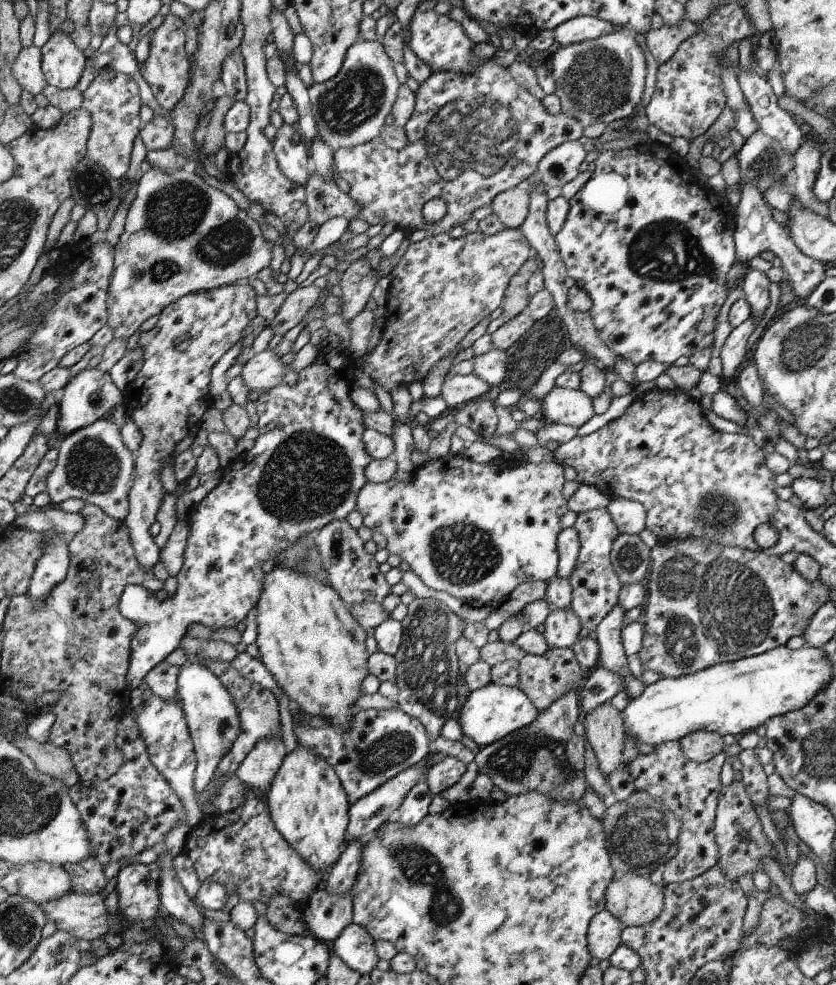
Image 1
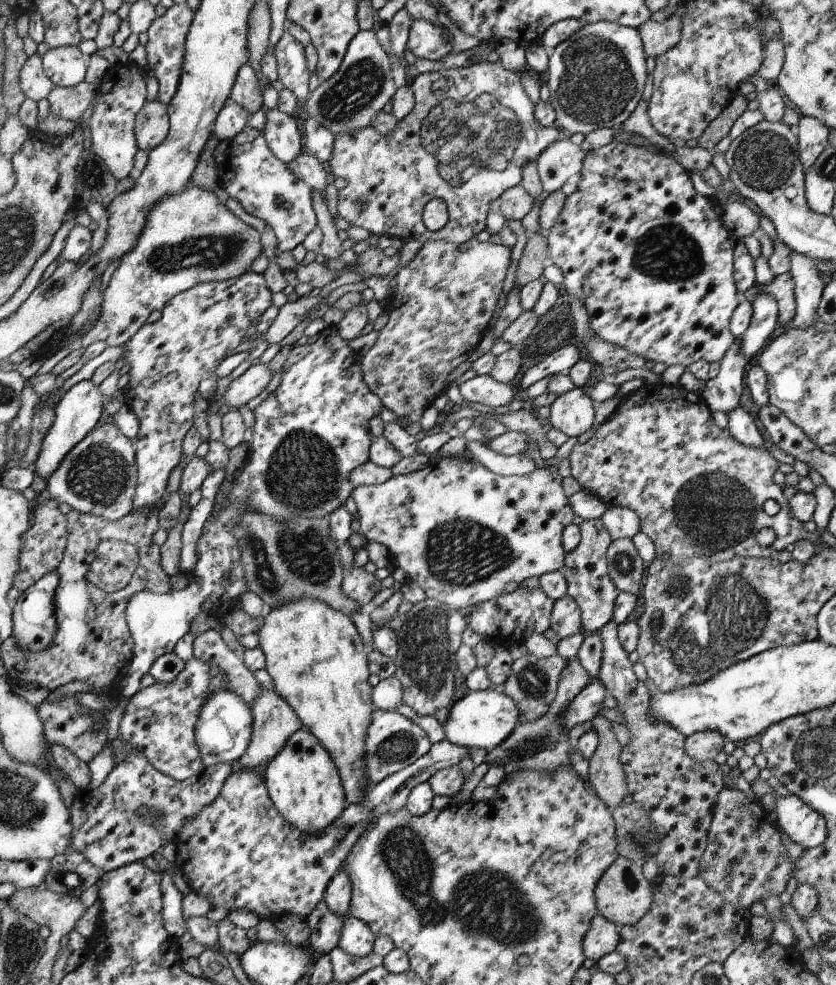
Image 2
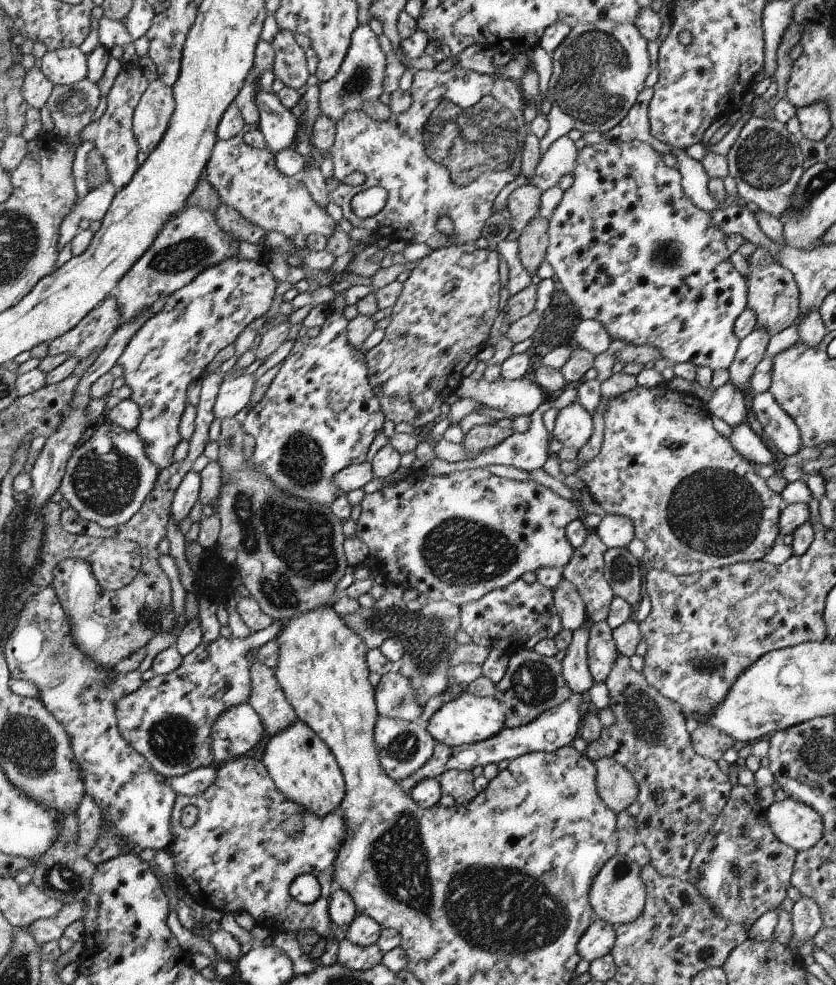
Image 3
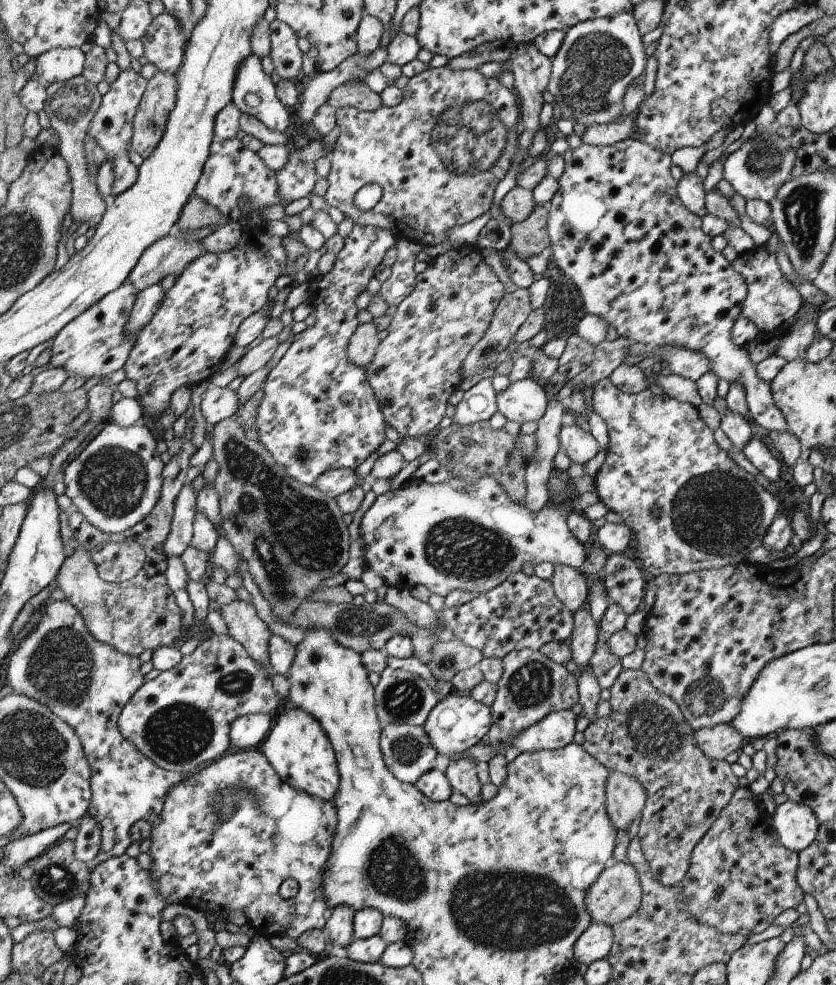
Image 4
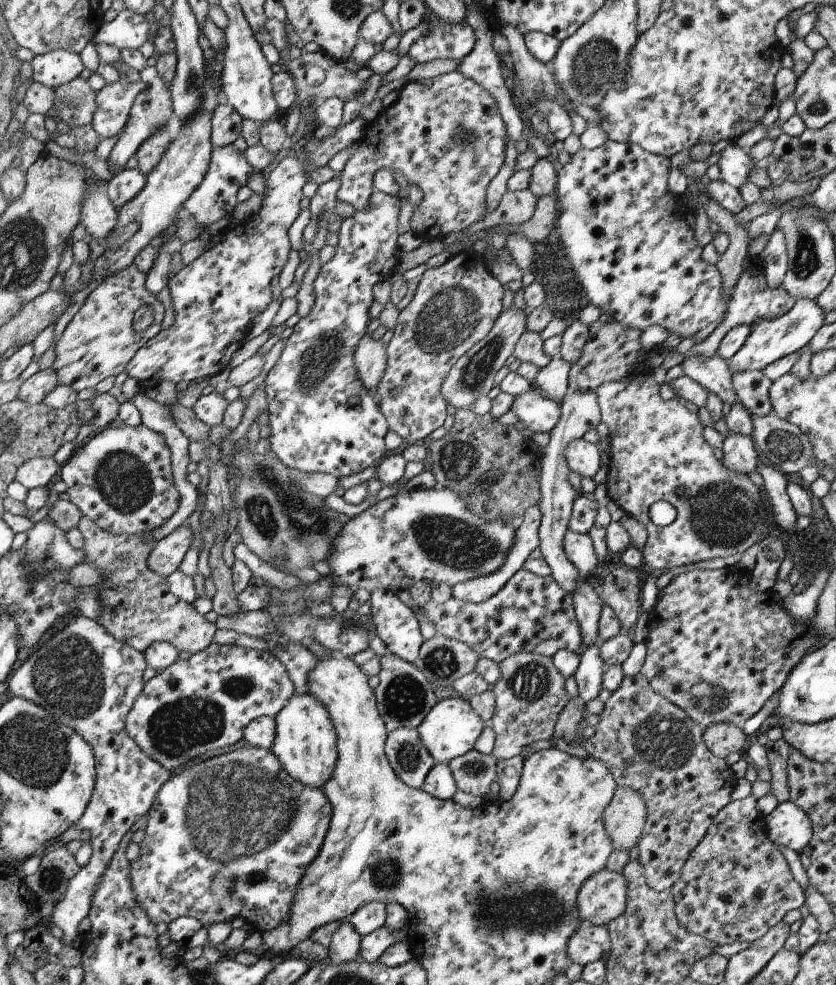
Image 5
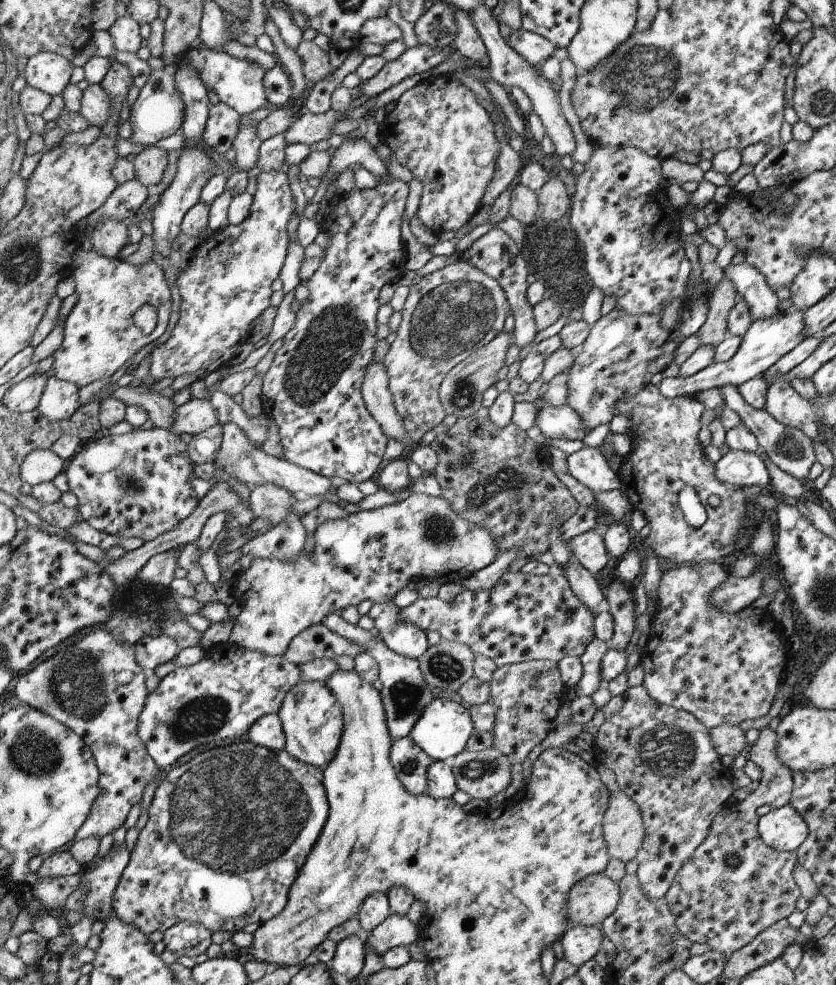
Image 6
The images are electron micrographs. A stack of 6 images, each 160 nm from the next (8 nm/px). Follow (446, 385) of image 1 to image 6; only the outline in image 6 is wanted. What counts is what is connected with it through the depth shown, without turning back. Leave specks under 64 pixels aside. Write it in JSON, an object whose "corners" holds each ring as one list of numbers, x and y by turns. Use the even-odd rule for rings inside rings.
{"corners":[[541,405,535,425,546,438,552,440,582,441,591,431,583,423,579,412,570,405,561,407]]}

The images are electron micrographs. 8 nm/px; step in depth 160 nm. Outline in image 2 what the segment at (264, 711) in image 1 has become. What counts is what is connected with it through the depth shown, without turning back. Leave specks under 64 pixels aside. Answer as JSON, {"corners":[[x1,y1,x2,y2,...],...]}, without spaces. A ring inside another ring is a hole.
{"corners":[[208,629,194,639,193,656,210,665,218,665,227,678,229,688,227,690,239,694,248,706,261,694,261,686,254,677,254,672,250,670,243,661,242,655,232,651,220,633,215,629]]}

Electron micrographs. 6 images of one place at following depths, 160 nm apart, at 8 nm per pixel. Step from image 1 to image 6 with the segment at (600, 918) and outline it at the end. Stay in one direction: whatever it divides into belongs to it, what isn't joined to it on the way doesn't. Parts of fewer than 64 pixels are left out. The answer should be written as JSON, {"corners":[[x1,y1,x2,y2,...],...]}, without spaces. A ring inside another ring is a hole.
{"corners":[[572,925,561,939,564,958,576,966,582,966,600,950,604,937,603,931,597,925,593,927]]}

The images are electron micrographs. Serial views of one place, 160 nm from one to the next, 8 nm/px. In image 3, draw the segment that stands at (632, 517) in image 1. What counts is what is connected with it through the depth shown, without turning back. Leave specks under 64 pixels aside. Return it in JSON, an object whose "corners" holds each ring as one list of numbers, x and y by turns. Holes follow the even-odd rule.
{"corners":[[606,514,594,531,608,549,628,547,636,536,632,520,616,514]]}

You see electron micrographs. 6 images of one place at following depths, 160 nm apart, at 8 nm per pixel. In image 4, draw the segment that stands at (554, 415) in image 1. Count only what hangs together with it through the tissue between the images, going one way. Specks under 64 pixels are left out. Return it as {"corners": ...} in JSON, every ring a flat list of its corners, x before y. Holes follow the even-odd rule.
{"corners":[[567,420,559,434,559,450,564,451,571,462,583,465,598,454,598,442,574,421]]}

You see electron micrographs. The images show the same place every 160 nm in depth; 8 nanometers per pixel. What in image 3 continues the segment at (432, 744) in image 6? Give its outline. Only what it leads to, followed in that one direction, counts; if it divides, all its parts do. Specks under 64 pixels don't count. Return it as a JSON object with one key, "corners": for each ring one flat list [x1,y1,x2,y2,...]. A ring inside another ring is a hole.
{"corners":[[464,693,444,704,425,725,430,734,434,736,435,741,456,747,488,740,506,729,506,722,507,714,498,699,493,696,482,697]]}

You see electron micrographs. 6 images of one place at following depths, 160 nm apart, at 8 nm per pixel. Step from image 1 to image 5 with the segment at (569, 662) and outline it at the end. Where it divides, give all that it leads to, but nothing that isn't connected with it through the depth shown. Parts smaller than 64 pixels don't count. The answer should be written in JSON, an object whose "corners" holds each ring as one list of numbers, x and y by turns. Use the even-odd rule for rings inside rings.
{"corners":[[536,653,514,654,508,660,502,661,499,665,501,670,498,682,491,688,495,696,495,711,489,725,495,732,495,743,491,754,499,761,519,756,520,752,538,740,550,740,555,733,556,722,562,709,568,704,568,694,564,690,564,675,560,674,554,663,554,658,539,655]]}

